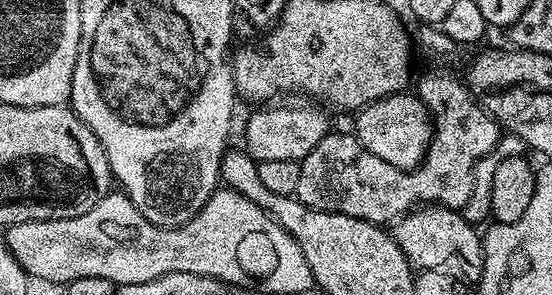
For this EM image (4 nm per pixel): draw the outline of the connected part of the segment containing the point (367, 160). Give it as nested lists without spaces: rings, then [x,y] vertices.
[[[433,68],[430,72],[423,73],[418,80],[416,77],[415,94],[429,108],[433,121],[433,136],[429,139],[429,147],[416,167],[406,170],[391,166],[383,162],[383,158],[375,158],[375,154],[371,154],[357,141],[356,135],[349,133],[348,136],[345,132],[333,130],[322,138],[319,146],[311,150],[311,154],[307,154],[299,162],[301,169],[299,186],[295,193],[297,200],[311,210],[347,214],[382,226],[400,220],[405,213],[413,211],[418,206],[464,209],[467,198],[471,198],[473,171],[477,161],[482,160],[500,142],[503,129],[490,112],[477,101],[476,96],[469,93],[466,81],[461,78],[457,80],[456,74],[449,68]]]

